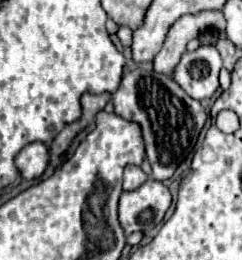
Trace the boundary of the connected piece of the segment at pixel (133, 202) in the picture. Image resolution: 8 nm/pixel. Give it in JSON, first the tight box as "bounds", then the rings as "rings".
{"bounds":[120,179,172,235],"rings":[[[148,179],[142,187],[138,187],[136,191],[126,191],[120,197],[120,225],[124,229],[126,235],[134,233],[134,231],[150,231],[156,225],[162,223],[164,213],[170,209],[172,197],[170,191],[164,183],[156,181],[156,179]]]}

